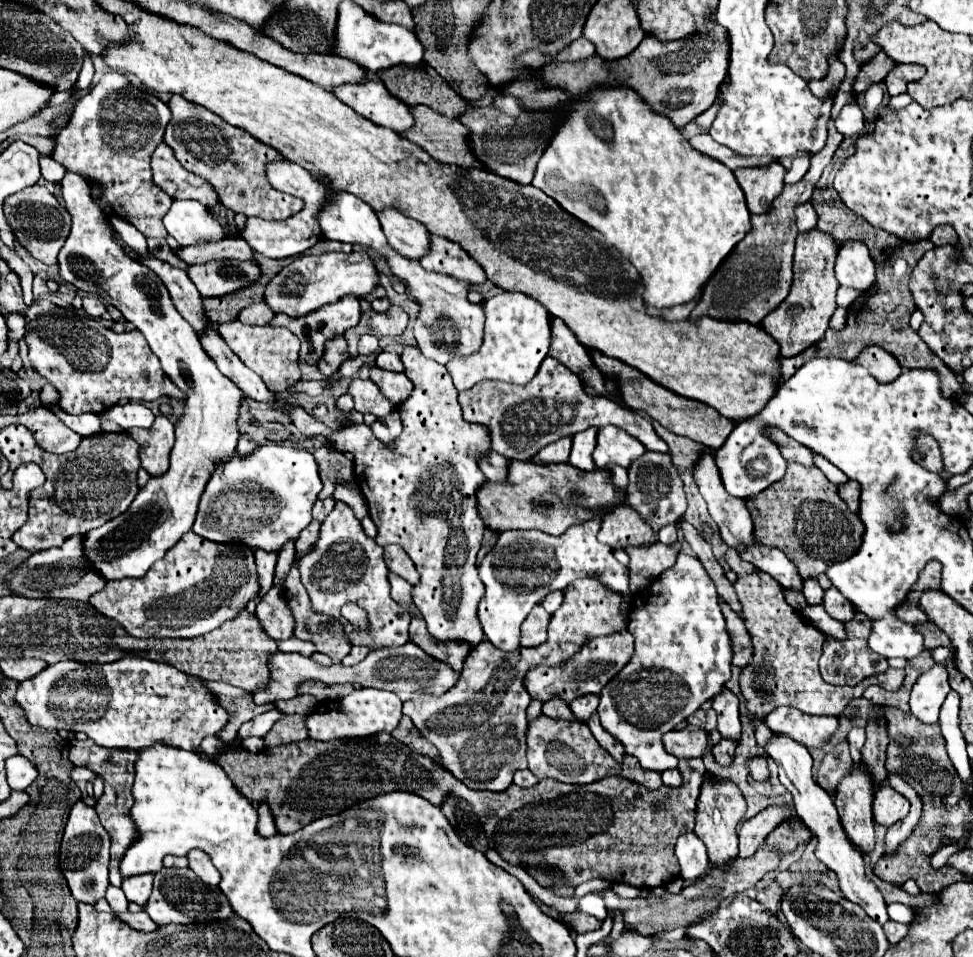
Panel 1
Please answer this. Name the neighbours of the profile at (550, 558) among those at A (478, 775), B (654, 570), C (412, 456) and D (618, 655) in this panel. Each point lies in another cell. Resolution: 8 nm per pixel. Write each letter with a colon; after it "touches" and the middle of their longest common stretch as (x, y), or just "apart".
A: touches (601, 582)
B: touches (628, 581)
C: touches (479, 603)
D: apart

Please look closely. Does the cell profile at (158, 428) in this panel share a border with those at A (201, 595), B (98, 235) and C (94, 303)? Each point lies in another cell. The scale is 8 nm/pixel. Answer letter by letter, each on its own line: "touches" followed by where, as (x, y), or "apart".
A: apart
B: touches (169, 453)
C: apart

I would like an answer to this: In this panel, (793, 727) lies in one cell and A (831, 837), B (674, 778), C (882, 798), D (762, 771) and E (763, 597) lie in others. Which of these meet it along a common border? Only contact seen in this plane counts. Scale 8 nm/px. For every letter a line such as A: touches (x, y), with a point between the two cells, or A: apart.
A: touches (792, 739)
B: apart
C: apart
D: apart
E: touches (799, 710)

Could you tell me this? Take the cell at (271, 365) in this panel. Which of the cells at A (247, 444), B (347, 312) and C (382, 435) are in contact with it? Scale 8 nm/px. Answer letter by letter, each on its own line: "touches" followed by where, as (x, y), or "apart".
A: apart
B: touches (293, 334)
C: apart

